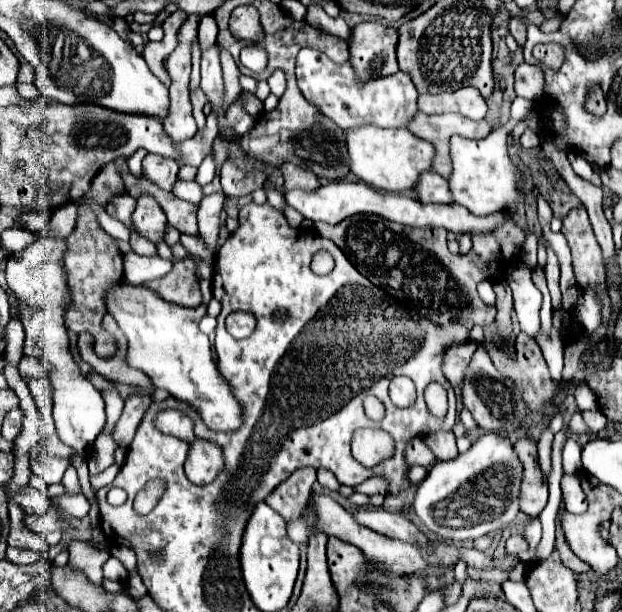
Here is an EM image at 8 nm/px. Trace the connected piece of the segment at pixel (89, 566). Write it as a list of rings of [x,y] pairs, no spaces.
[[[78,540],[68,544],[68,552],[70,552],[70,566],[86,572],[86,576],[94,584],[102,584],[102,566],[110,558],[108,552],[98,550],[90,546],[88,542],[78,542]]]

